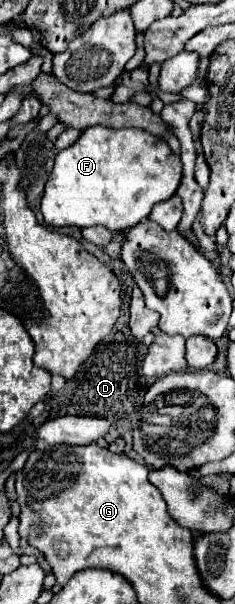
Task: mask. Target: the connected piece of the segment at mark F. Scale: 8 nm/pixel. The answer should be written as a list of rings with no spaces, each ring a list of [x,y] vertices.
[[[95,125],[85,129],[71,147],[57,153],[53,171],[45,183],[41,213],[45,221],[51,225],[75,225],[75,227],[103,225],[109,231],[121,231],[149,217],[151,207],[155,203],[173,197],[179,181],[181,181],[181,159],[171,153],[169,145],[163,139],[143,129],[111,129]]]

